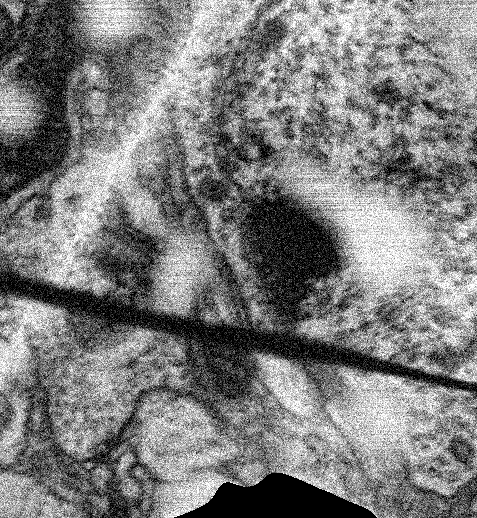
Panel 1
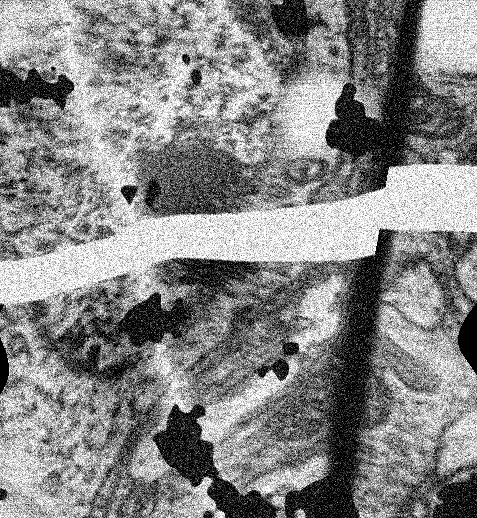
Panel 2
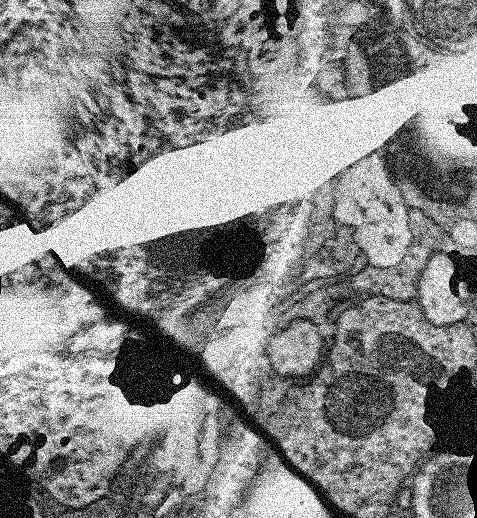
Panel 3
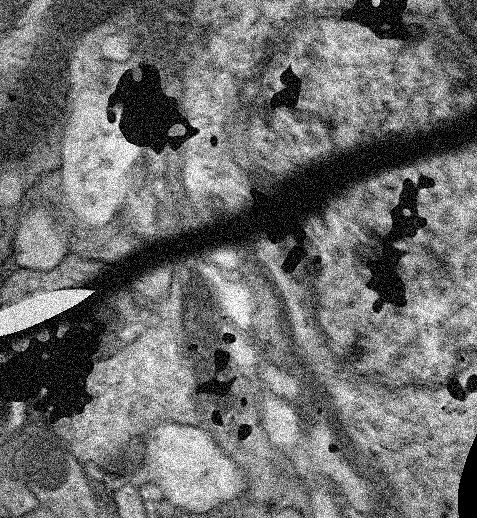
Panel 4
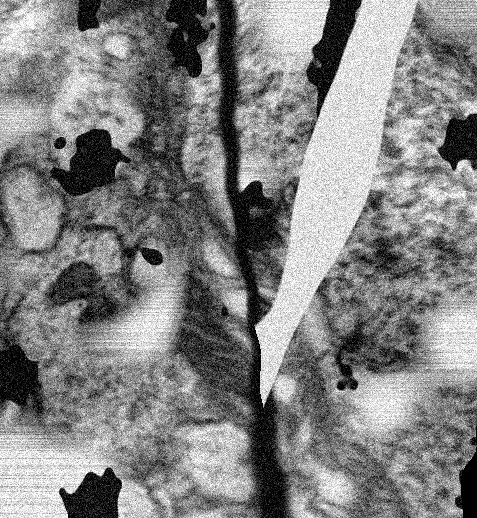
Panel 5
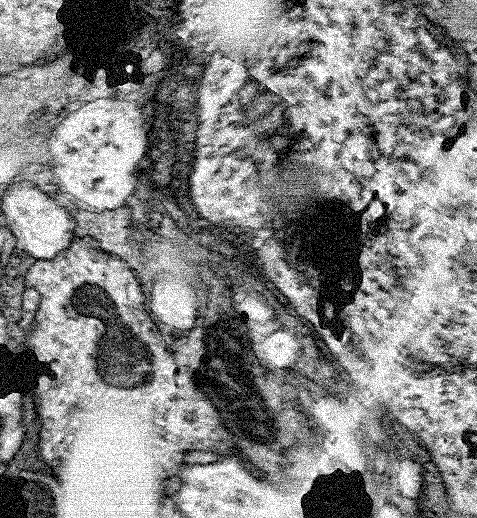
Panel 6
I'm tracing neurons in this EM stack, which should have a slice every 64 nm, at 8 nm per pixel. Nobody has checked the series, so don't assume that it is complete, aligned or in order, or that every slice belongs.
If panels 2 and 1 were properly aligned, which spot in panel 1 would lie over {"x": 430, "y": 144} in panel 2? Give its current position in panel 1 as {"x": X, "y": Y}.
{"x": 3, "y": 205}

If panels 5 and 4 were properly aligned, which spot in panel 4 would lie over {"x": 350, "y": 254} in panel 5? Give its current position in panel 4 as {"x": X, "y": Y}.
{"x": 344, "y": 236}

